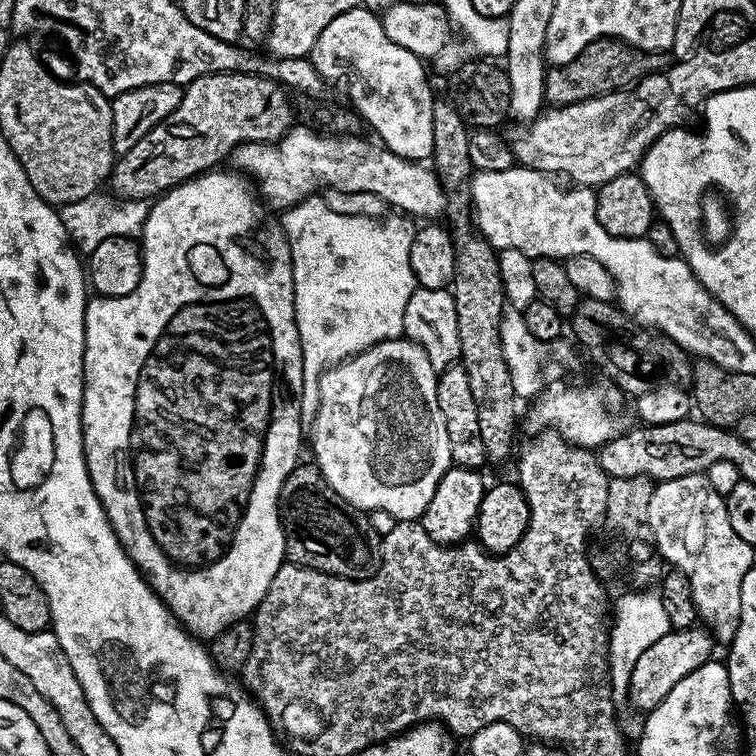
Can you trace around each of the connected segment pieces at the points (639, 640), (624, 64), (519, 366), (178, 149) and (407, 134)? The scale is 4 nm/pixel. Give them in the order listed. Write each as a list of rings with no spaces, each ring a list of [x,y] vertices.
[[[628,590],[628,593],[616,604],[616,618],[610,622],[608,637],[608,675],[610,677],[610,695],[617,705],[623,706],[630,700],[630,674],[638,666],[645,650],[650,650],[658,638],[673,631],[666,606],[662,606],[659,595],[652,590]]]
[[[605,38],[590,42],[582,54],[578,54],[568,64],[549,67],[545,74],[544,98],[549,105],[559,106],[589,100],[595,96],[605,96],[608,92],[627,90],[654,72],[669,67],[669,57],[662,52],[644,52],[622,40]]]
[[[505,307],[504,316],[500,320],[500,341],[502,342],[502,354],[510,372],[510,382],[517,397],[536,395],[539,397],[545,391],[543,388],[547,384],[556,384],[567,372],[575,370],[577,349],[571,343],[568,345],[566,340],[564,338],[559,340],[534,338],[534,334],[526,330],[524,313],[518,311],[517,308]]]
[[[211,72],[202,78],[194,78],[194,82],[190,82],[184,88],[184,93],[176,109],[173,110],[165,120],[158,122],[158,126],[154,126],[154,130],[150,130],[150,134],[138,138],[138,142],[134,142],[134,146],[130,146],[130,150],[119,153],[118,159],[112,165],[110,185],[112,184],[113,189],[111,188],[111,191],[120,198],[151,201],[153,198],[169,192],[171,188],[177,188],[177,186],[184,183],[185,180],[191,180],[193,176],[198,176],[202,172],[207,172],[215,169],[217,166],[223,165],[220,163],[223,162],[224,158],[226,156],[231,157],[233,153],[235,153],[236,147],[240,144],[249,144],[250,142],[270,144],[280,141],[280,139],[294,127],[292,104],[288,101],[287,95],[289,95],[289,93],[275,81],[268,80],[264,76],[252,76],[250,73]]]
[[[357,6],[352,9],[346,10],[342,14],[338,14],[336,18],[325,29],[322,29],[317,41],[314,42],[313,48],[310,53],[310,59],[312,64],[317,68],[318,74],[331,85],[333,89],[342,91],[348,95],[347,103],[351,105],[357,116],[361,121],[368,123],[376,130],[379,143],[388,148],[394,154],[398,154],[402,158],[407,160],[415,160],[417,162],[424,162],[429,159],[434,150],[434,133],[432,124],[432,106],[434,103],[434,95],[432,96],[432,88],[428,85],[428,72],[424,69],[425,61],[421,57],[416,56],[410,50],[406,50],[405,47],[398,45],[396,42],[392,42],[390,38],[386,36],[386,30],[383,29],[381,17],[377,13],[372,12],[368,8],[363,6]]]

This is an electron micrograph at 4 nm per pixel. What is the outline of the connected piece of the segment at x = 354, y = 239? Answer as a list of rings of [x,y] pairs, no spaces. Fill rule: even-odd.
[[[316,194],[301,200],[293,208],[283,209],[282,223],[290,246],[294,310],[302,346],[304,389],[300,399],[300,414],[305,421],[310,422],[315,418],[320,405],[320,375],[327,368],[357,356],[370,346],[404,336],[406,302],[410,302],[410,294],[414,294],[418,286],[414,270],[410,270],[410,242],[416,228],[413,221],[404,214],[388,214],[383,219],[338,214],[330,210],[324,199]]]

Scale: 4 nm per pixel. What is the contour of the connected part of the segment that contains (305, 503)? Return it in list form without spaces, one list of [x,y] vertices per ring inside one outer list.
[[[297,463],[296,468],[282,482],[280,491],[280,524],[284,527],[284,550],[289,561],[302,564],[331,576],[347,580],[365,580],[375,574],[382,563],[382,537],[374,530],[371,519],[346,498],[338,495],[326,482],[315,463]]]

